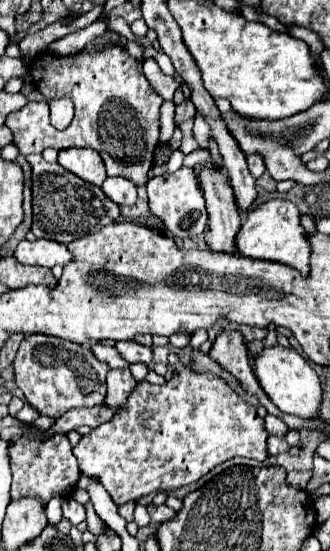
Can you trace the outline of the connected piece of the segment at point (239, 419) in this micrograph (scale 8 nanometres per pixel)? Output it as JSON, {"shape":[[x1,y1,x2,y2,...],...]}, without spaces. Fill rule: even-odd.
{"shape":[[183,370,163,386,139,382,127,402,119,406,119,412,111,422,93,428,81,438,75,454,81,472,87,476,97,476,111,494,113,502,123,504,151,492,173,490,197,482,217,464,233,456,245,456,261,462,267,458,267,436,269,434,263,426,263,420,257,416,257,408,243,402,225,384,225,380,215,374,197,374,193,370]]}

